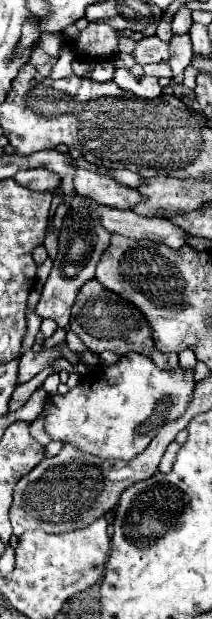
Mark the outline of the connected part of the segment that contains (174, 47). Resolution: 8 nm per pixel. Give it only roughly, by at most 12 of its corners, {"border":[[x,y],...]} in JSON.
{"border":[[172,37],[172,79],[182,83],[192,59],[190,37]]}

